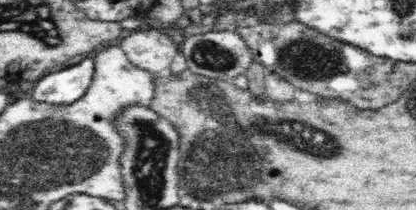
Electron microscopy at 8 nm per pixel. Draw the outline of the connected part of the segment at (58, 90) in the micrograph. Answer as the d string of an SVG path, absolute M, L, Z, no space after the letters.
M88 58L68 69L53 71L37 84L28 96L51 105L71 105L83 97L94 74L94 59Z

